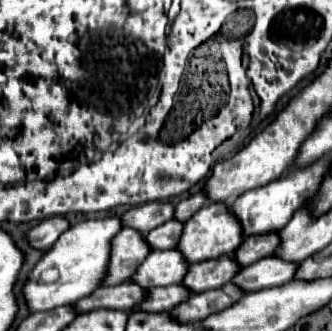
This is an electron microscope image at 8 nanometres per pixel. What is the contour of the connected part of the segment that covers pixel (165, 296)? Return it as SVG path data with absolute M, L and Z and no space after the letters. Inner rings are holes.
M169 285L169 287L155 287L149 289L149 303L145 307L137 307L141 311L171 311L179 303L187 301L191 291L183 285Z

